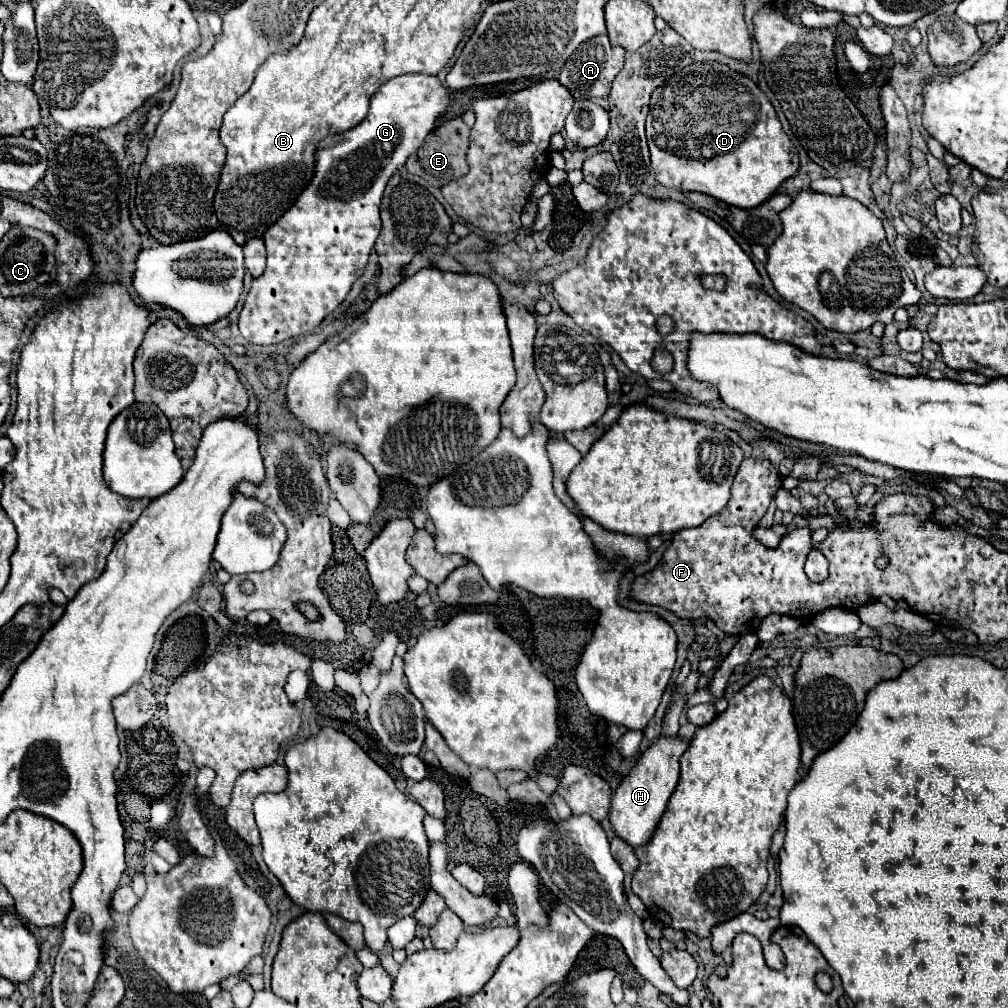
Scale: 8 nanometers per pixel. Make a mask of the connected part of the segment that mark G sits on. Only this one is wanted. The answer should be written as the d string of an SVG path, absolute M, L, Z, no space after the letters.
M402 74L402 76L396 76L396 78L390 78L388 82L382 84L382 88L372 96L372 102L370 102L370 110L368 110L368 116L364 118L364 122L360 122L358 126L346 130L346 132L340 132L340 134L330 134L328 138L322 138L320 144L316 146L316 152L314 152L314 176L310 180L310 184L298 194L298 198L294 200L294 204L276 220L276 224L272 224L266 234L264 234L264 244L266 244L266 252L268 252L268 258L266 258L266 270L262 276L254 278L252 280L252 286L250 286L250 292L246 296L246 302L242 306L242 312L240 312L240 318L238 318L238 328L240 328L240 334L252 342L252 344L262 344L262 346L268 346L268 344L280 344L288 338L296 338L304 332L310 332L314 330L330 312L334 312L342 302L344 298L348 296L352 284L360 278L360 274L366 270L366 264L368 264L368 256L376 244L376 238L380 234L380 200L382 200L382 194L384 194L384 186L388 182L388 178L404 166L404 162L408 160L408 156L412 156L424 142L424 138L428 136L428 132L434 128L434 122L438 118L438 114L442 114L448 106L448 92L446 88L442 86L442 82L436 78L436 76L430 76L430 74Z

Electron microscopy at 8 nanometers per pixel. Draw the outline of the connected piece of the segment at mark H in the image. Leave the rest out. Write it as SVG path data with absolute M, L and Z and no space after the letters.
M658 738L636 762L630 774L622 780L612 796L612 810L610 810L610 826L618 838L628 842L630 846L638 848L650 842L664 810L668 798L672 796L678 776L680 776L680 756L684 754L688 742L678 738Z

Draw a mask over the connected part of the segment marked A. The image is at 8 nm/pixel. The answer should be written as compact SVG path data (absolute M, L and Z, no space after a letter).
M600 34L592 40L586 40L584 44L580 44L580 48L576 48L576 52L566 60L562 74L560 74L560 84L566 86L572 96L576 100L582 98L604 98L610 94L612 82L616 78L616 74L622 70L624 66L624 48L614 48L608 40L606 34Z

